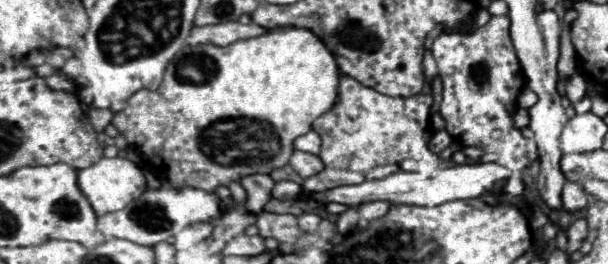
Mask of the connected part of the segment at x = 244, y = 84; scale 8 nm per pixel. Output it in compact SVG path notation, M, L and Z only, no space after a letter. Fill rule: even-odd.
M288 25L226 47L212 43L186 45L170 61L168 79L156 91L136 91L112 123L132 147L138 147L153 161L164 183L214 191L218 185L240 181L246 175L272 173L276 167L284 167L294 151L294 139L308 133L314 119L336 103L340 71L334 55L316 33Z

